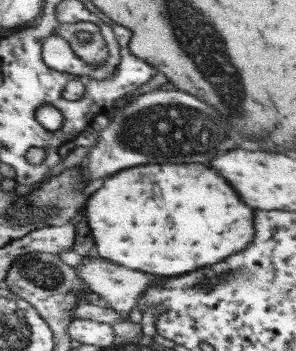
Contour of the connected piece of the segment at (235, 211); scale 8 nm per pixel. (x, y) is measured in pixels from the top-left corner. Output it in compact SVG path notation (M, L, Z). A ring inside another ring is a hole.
M150 164L108 178L88 202L100 256L156 276L180 276L248 250L256 240L254 212L228 180L206 164Z

